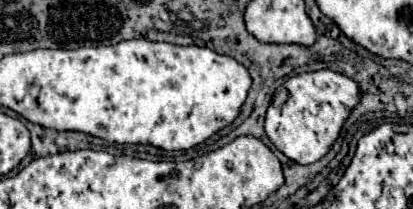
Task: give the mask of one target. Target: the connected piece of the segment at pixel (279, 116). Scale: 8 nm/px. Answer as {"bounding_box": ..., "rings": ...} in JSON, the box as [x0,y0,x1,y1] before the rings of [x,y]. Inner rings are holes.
{"bounding_box":[264,70,360,164],"rings":[[[316,70],[292,76],[284,82],[288,98],[282,106],[268,106],[264,132],[270,142],[290,160],[312,164],[320,160],[340,134],[344,120],[360,100],[360,88],[354,80],[334,70]]]}

